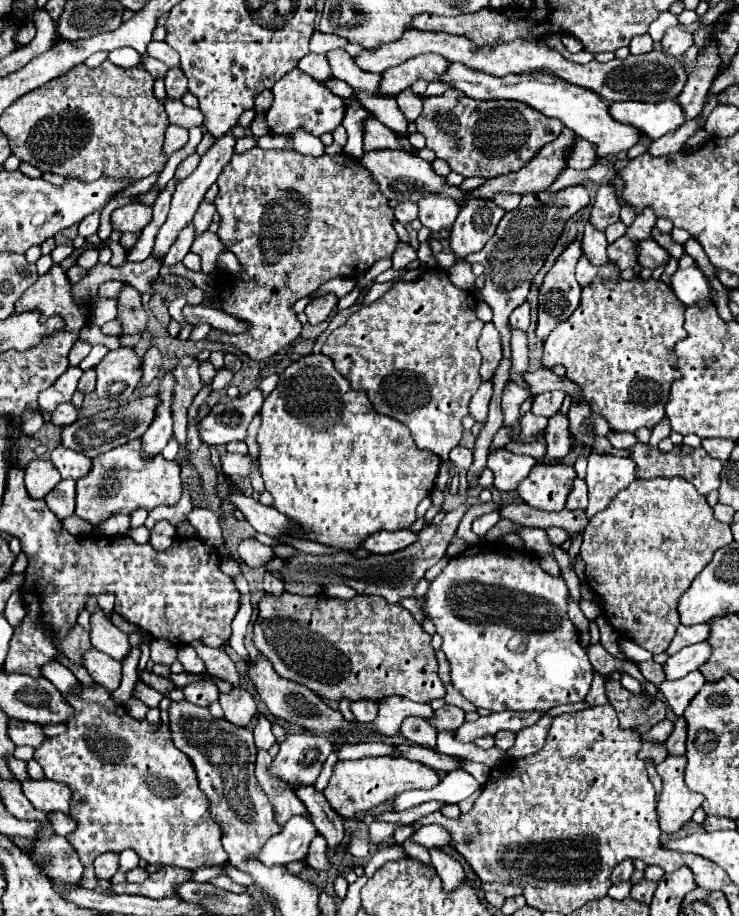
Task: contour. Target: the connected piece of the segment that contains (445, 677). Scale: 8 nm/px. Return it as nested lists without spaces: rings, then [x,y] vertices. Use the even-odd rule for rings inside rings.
[[[435,650],[437,656],[439,678],[447,684],[449,682],[449,662],[445,660],[445,654],[441,650]]]

